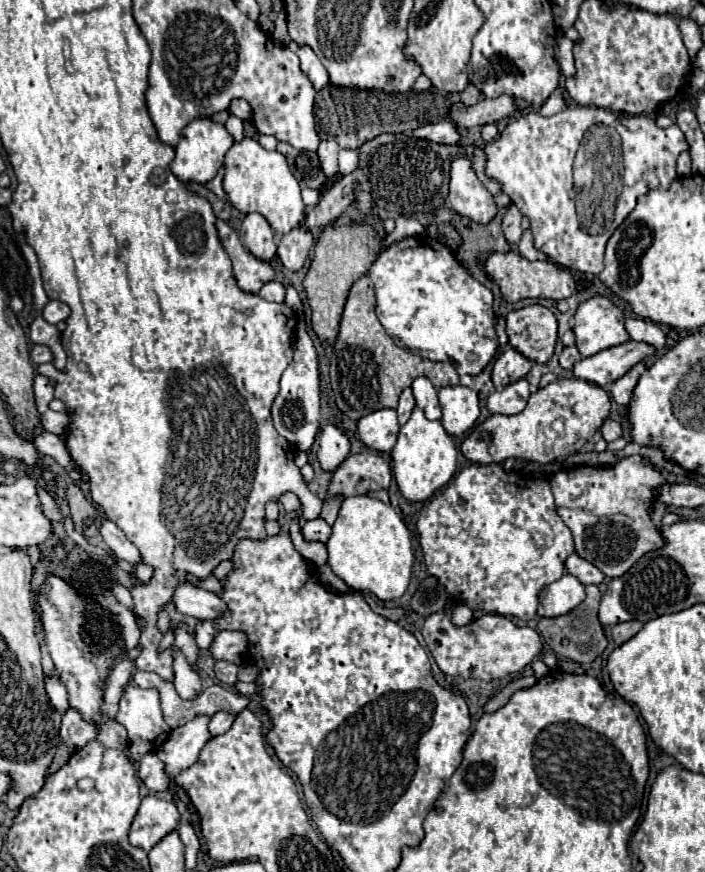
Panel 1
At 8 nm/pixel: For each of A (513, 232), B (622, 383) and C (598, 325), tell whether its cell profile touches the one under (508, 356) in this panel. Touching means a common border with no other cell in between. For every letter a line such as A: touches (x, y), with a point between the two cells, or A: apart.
A: apart
B: apart
C: apart

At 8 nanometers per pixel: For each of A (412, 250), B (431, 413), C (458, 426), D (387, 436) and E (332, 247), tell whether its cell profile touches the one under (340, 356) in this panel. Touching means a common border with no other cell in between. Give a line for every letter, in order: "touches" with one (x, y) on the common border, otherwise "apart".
A: touches (393, 339)
B: touches (427, 379)
C: touches (447, 386)
D: touches (375, 411)
E: touches (343, 309)

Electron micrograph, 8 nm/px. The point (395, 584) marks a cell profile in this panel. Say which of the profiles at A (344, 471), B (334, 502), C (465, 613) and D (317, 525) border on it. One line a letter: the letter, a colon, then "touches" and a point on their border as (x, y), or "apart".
A: touches (355, 494)
B: touches (338, 511)
C: apart
D: touches (329, 534)

